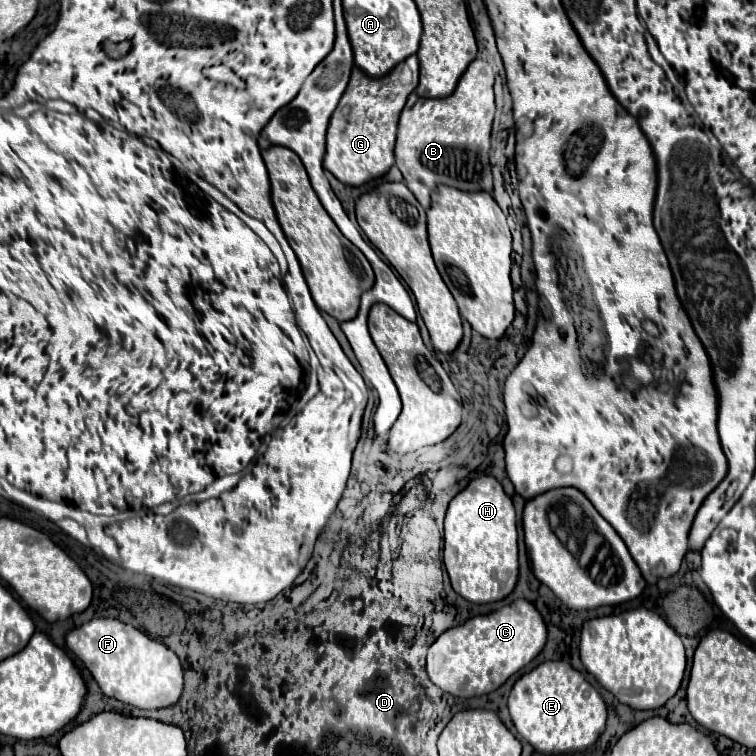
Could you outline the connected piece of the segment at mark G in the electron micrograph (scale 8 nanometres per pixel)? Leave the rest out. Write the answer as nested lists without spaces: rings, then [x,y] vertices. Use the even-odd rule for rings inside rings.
[[[412,55],[398,63],[384,77],[370,77],[354,67],[346,93],[342,95],[328,127],[324,167],[344,185],[360,187],[370,179],[378,179],[394,165],[394,141],[398,117],[404,109],[406,97],[418,85],[418,57]]]

